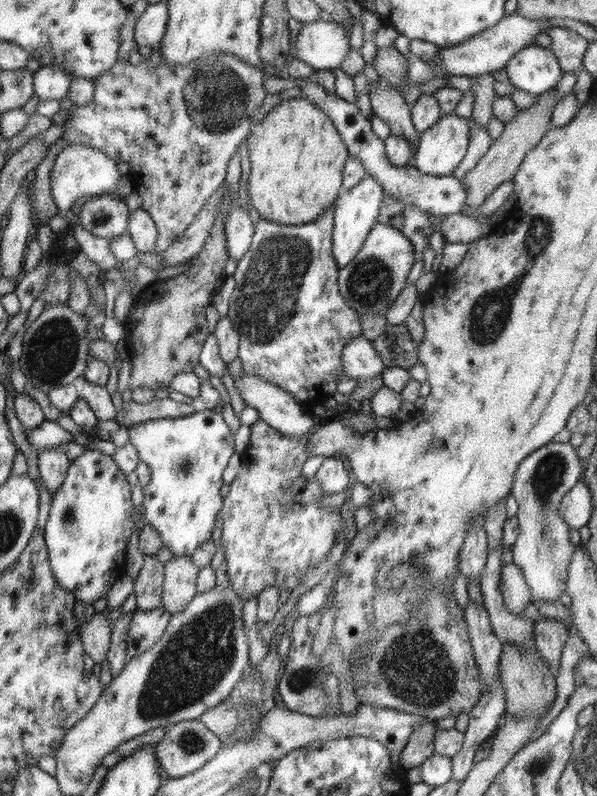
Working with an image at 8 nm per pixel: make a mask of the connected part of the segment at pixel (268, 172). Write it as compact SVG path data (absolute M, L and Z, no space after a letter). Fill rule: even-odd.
M308 99L283 100L266 114L264 120L250 128L245 141L252 169L248 192L251 205L262 218L285 225L306 224L320 216L326 208L332 207L342 192L343 168L350 157L349 152L330 117Z

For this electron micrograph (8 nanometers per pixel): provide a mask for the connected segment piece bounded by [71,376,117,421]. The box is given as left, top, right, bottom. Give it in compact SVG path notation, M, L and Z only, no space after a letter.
M83 376L73 380L71 384L76 387L79 398L83 398L89 404L98 420L115 420L117 417L116 406L112 404L106 386L92 384Z

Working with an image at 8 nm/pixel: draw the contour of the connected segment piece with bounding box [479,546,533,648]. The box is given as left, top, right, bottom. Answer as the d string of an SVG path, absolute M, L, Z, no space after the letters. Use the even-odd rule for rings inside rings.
M503 546L492 548L488 552L485 570L480 575L482 603L489 614L494 634L506 644L515 644L519 648L533 646L533 620L516 617L509 613L500 590L500 571L508 550Z

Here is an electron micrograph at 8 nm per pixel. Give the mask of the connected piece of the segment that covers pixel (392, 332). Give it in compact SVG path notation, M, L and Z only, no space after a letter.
M388 324L372 344L385 367L400 366L409 371L419 362L419 347L406 325Z

